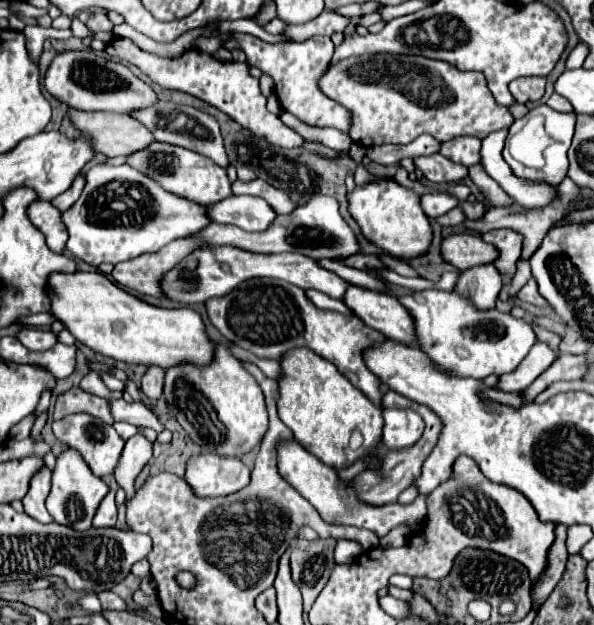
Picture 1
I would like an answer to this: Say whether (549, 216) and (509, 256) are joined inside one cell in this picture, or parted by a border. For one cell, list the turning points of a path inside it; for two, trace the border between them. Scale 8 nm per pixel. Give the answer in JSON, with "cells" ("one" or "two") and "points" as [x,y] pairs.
{"cells":"two","points":[[481,235],[495,229],[512,229],[513,231],[520,233],[523,236],[523,246],[520,259]]}

